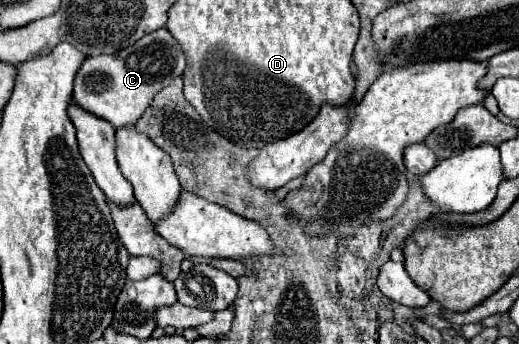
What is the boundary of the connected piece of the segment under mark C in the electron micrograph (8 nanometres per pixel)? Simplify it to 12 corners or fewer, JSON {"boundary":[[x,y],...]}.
{"boundary":[[157,29],[117,55],[87,57],[73,103],[133,125],[179,77],[185,55]]}

